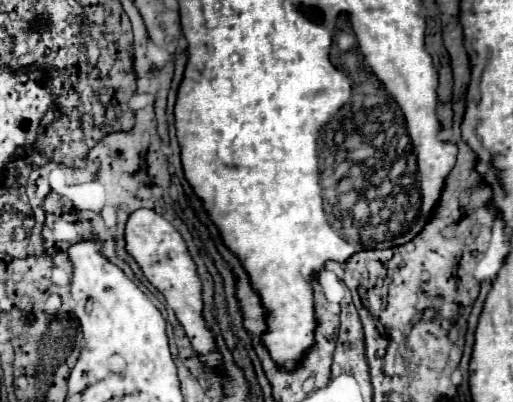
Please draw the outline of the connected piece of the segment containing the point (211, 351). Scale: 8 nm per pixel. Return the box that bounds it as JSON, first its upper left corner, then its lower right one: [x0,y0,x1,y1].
[124,209,222,367]

